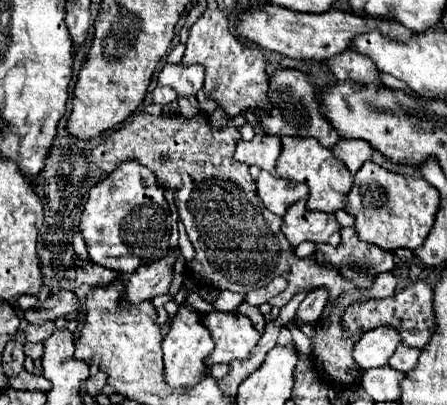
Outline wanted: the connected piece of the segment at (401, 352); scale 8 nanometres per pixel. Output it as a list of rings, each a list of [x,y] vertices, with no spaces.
[[[400,343],[400,347],[396,347],[394,355],[390,357],[388,365],[390,365],[392,369],[396,369],[396,371],[406,373],[406,371],[410,371],[410,369],[418,363],[418,357],[420,357],[420,349],[408,347],[408,345]]]

